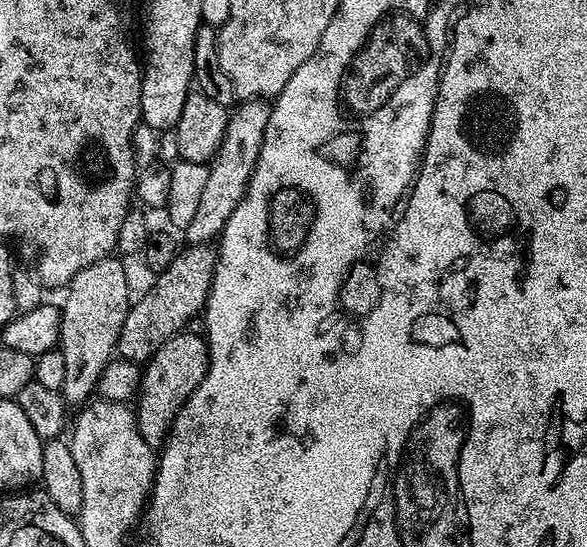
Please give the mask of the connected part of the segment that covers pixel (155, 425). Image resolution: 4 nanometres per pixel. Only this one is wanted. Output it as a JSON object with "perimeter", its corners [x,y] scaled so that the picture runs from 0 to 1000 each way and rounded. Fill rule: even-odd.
{"perimeter":[[[313,603],[288,618],[257,649],[242,675],[244,695],[237,702],[237,722],[227,751],[240,786],[240,801],[261,821],[276,821],[291,790],[291,775],[310,750],[312,737],[329,713],[342,706],[353,682],[353,623],[327,603]]]}

